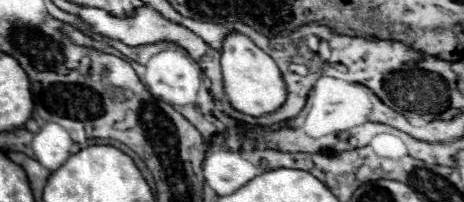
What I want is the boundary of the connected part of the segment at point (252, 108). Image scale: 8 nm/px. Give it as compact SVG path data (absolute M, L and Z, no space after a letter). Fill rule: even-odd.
M242 34L226 36L220 62L222 62L222 76L224 76L224 94L234 110L258 118L284 106L284 98L288 96L288 90L284 86L280 68L248 36Z

